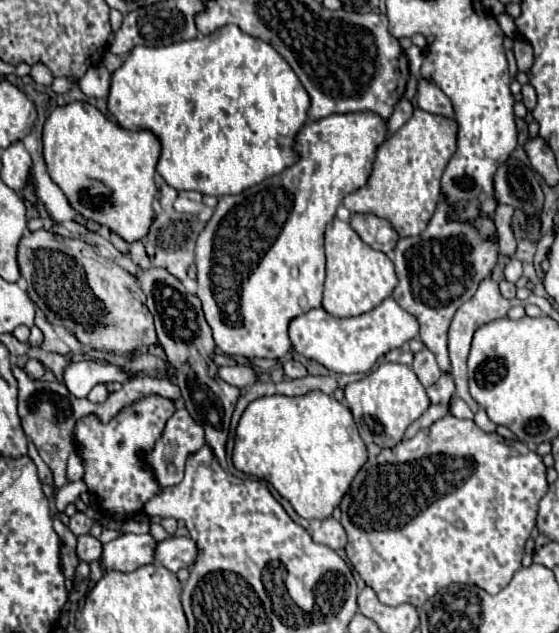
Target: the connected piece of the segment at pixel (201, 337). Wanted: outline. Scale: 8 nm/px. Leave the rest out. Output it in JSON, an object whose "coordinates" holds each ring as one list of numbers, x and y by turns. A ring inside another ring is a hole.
{"coordinates":[[165,268,141,270,135,274,135,278,147,296,147,308,155,318,159,344,165,348,167,360,177,368,175,382,181,388,187,410,205,428,207,444,213,448,213,454,219,460,219,464,227,468,225,444,229,436,231,414,239,398,239,388,229,386,217,376,217,366,211,360,215,342,211,336,211,328,203,316,201,302,195,294,189,294,185,286]]}

